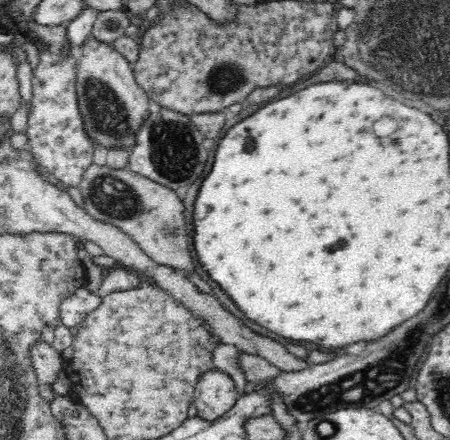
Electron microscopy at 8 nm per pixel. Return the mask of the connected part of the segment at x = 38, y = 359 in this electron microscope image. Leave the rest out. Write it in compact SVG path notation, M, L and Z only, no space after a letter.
M41 338L29 345L29 354L38 383L51 385L58 378L58 373L64 371L66 357Z

